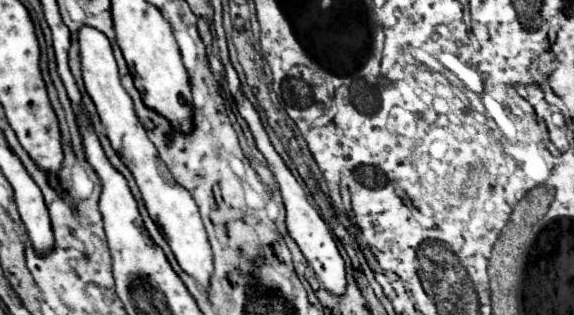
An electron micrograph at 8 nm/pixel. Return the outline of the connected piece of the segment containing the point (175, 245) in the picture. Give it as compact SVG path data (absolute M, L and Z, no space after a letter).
M81 26L79 28L79 50L81 50L81 72L83 72L85 90L97 106L97 112L99 112L101 124L105 126L107 138L111 140L115 152L121 156L125 166L135 176L135 182L141 190L149 216L161 226L161 232L163 232L167 244L171 246L179 266L189 276L193 276L203 288L207 288L209 280L211 280L211 272L213 272L213 254L211 254L211 246L209 246L207 232L201 222L197 204L181 184L177 184L173 178L169 178L171 176L169 168L163 164L163 160L157 154L157 148L147 138L147 132L133 110L133 100L121 86L119 68L113 58L113 50L111 50L107 36L93 26Z

